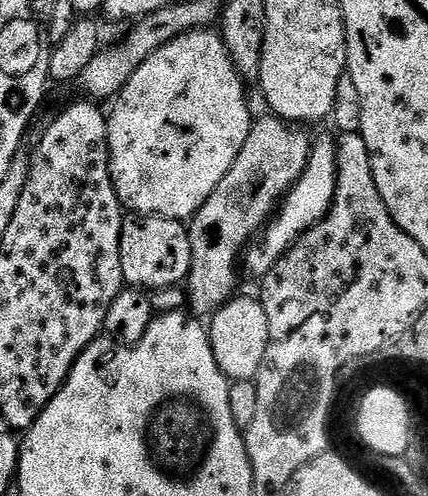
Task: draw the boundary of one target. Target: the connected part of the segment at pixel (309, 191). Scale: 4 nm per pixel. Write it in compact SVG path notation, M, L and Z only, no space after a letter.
M332 137L321 138L312 143L309 163L303 176L285 196L276 214L269 219L261 243L250 245L243 255L243 266L256 276L263 276L278 260L290 250L301 235L311 229L316 222L325 218L325 213L333 206L337 191L337 143Z

